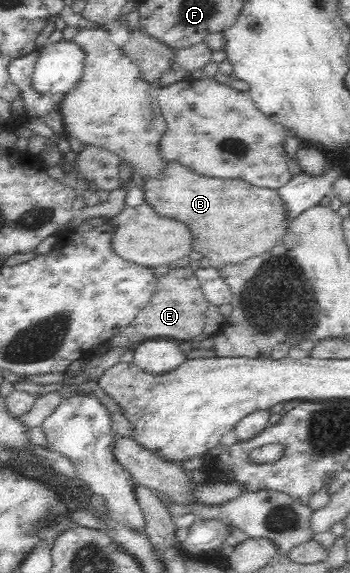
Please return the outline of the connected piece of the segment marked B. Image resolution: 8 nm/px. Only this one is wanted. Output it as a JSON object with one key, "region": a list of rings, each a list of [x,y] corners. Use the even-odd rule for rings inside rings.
{"region":[[[180,163],[166,164],[163,174],[159,178],[145,181],[144,201],[160,215],[176,217],[182,223],[187,223],[193,233],[194,251],[202,253],[202,257],[208,258],[216,269],[227,265],[233,266],[273,250],[281,243],[293,221],[287,214],[287,209],[278,190],[254,187],[240,179],[200,177]]]}

